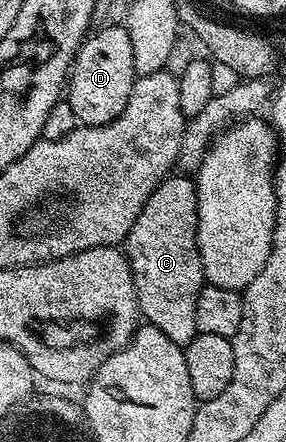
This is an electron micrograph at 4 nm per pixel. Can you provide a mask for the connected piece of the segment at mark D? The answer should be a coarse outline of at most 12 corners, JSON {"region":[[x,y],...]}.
{"region":[[124,25],[73,56],[67,102],[102,127],[127,109],[135,60]]}

